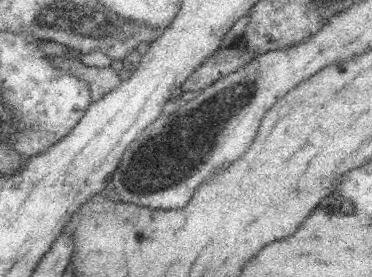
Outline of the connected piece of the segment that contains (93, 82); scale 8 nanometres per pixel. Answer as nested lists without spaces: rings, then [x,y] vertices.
[[[49,55],[49,58],[51,58],[53,66],[68,71],[69,74],[73,74],[73,76],[77,76],[81,78],[81,81],[85,82],[85,85],[89,88],[91,102],[101,99],[103,95],[114,90],[117,84],[121,82],[117,71],[113,70],[110,66],[104,68],[89,67],[78,59],[67,59],[55,55]]]

